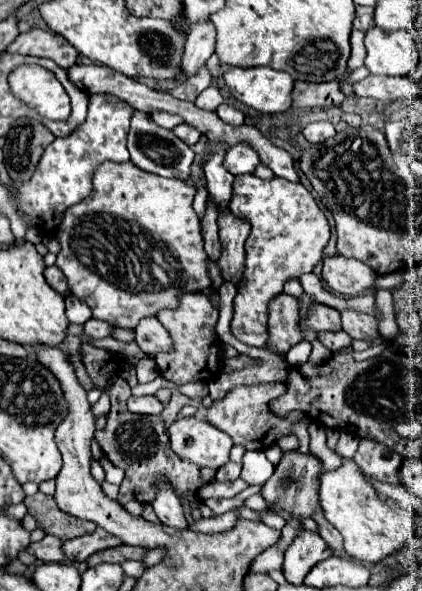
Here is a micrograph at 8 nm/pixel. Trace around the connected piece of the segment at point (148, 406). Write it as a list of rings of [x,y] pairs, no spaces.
[[[131,396],[127,400],[127,410],[133,414],[161,414],[163,406],[155,396]]]

